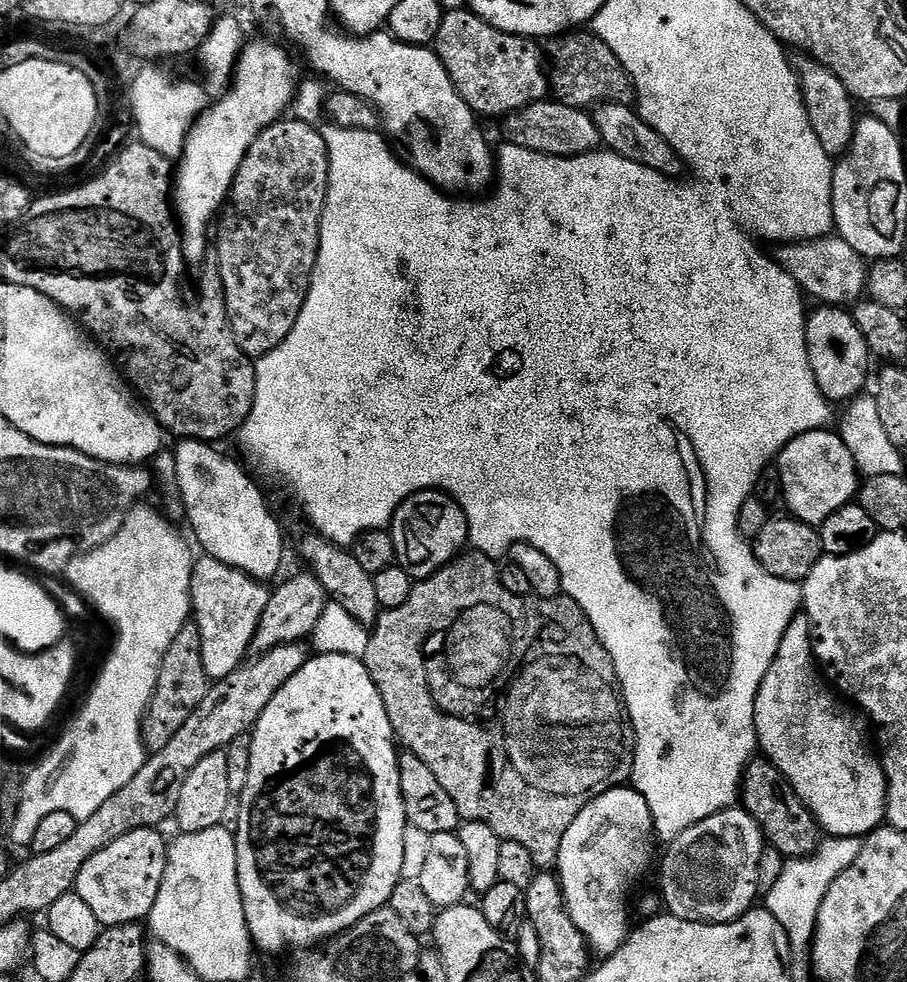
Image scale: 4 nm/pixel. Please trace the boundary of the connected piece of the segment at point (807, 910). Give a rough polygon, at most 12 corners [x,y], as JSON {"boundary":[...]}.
{"boundary":[[824,838],[785,863],[766,907],[793,953],[811,951],[822,898],[855,839]]}

